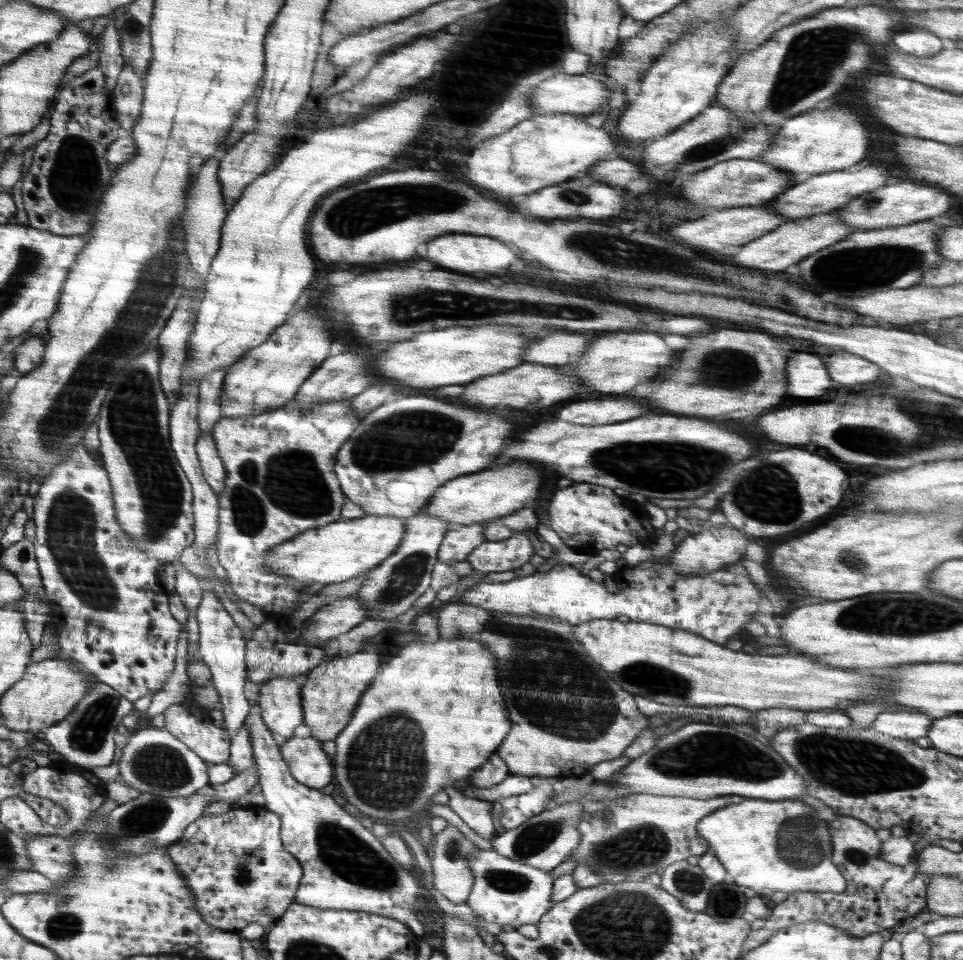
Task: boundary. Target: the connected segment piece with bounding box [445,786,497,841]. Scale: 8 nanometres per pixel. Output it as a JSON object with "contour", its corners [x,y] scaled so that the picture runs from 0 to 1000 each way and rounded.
{"contour":[[[469,819],[462,821],[462,825],[466,829],[464,839],[471,844],[486,861],[490,863],[503,875],[511,876],[514,873],[516,868],[513,865],[513,856],[508,848],[509,844],[511,844],[509,834],[486,831]]]}

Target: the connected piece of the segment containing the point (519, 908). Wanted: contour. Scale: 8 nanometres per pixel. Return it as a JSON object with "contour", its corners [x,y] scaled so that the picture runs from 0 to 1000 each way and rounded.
{"contour":[[[513,884],[510,885],[494,885],[492,890],[486,892],[486,899],[488,899],[488,907],[492,911],[492,921],[488,933],[486,933],[484,941],[491,948],[491,952],[497,954],[501,958],[507,960],[516,960],[520,965],[530,963],[535,969],[545,963],[558,963],[563,954],[574,944],[574,922],[577,917],[573,914],[573,908],[559,905],[546,899],[541,899],[537,895],[531,895],[525,891],[517,890]]]}

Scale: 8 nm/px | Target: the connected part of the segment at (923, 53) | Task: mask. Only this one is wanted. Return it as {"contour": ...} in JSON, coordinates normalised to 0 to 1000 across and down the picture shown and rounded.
{"contour":[[[943,30],[929,35],[926,46],[937,56],[947,56],[947,58],[955,58],[955,60],[970,58],[979,51],[978,42],[962,31]]]}

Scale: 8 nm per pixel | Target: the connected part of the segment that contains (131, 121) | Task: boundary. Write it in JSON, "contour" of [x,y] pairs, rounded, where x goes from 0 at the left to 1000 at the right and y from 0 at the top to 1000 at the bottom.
{"contour":[[[131,69],[117,97],[129,134],[137,136],[145,127],[151,94],[151,84],[143,79],[143,75],[137,69]]]}

